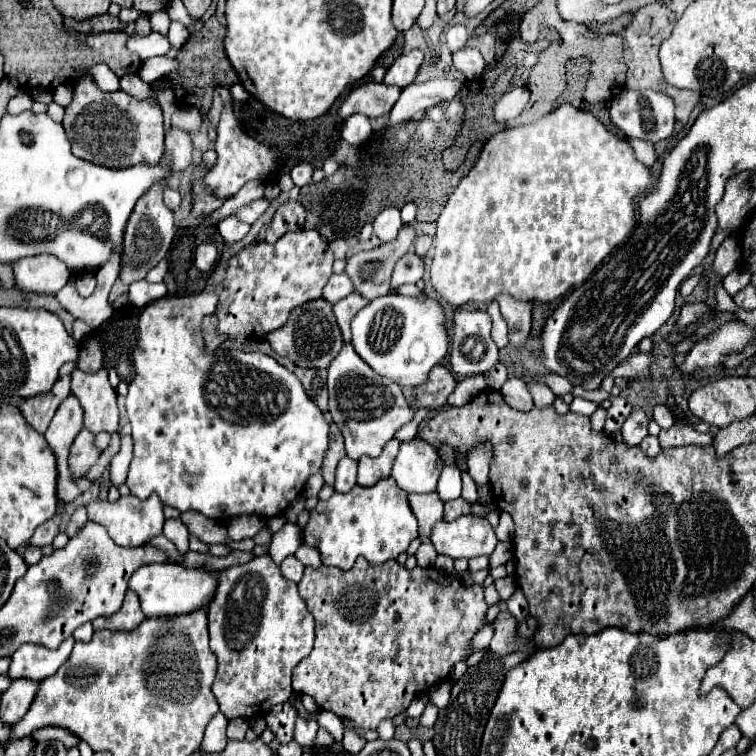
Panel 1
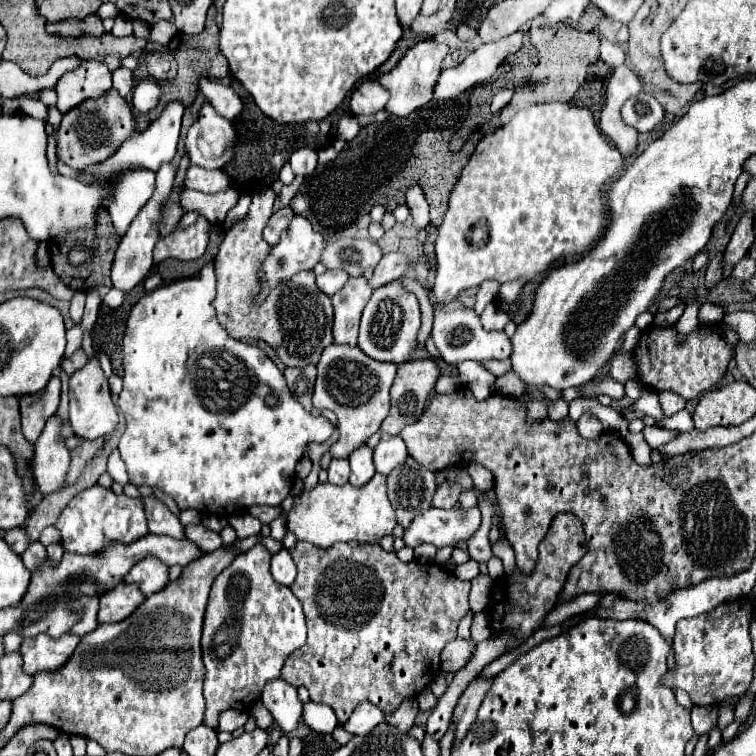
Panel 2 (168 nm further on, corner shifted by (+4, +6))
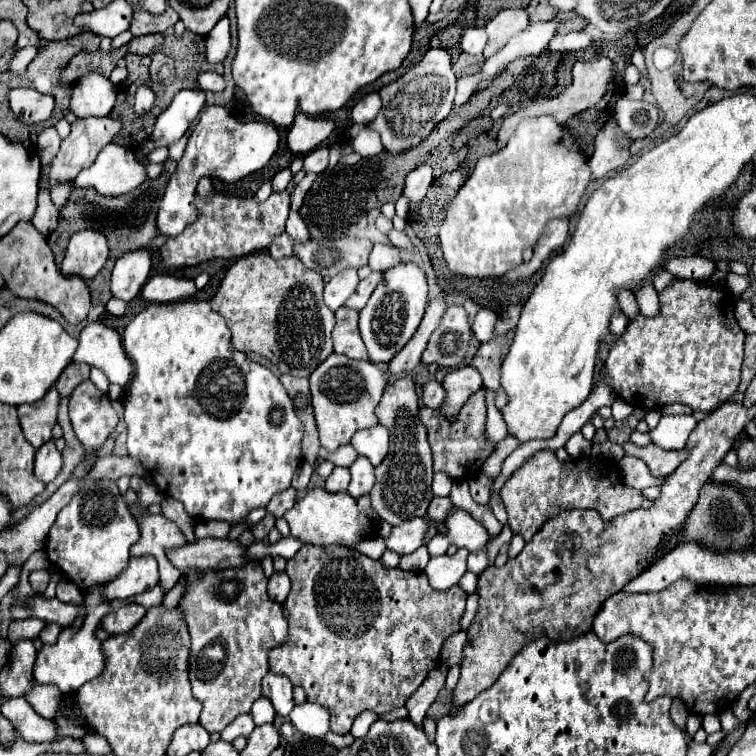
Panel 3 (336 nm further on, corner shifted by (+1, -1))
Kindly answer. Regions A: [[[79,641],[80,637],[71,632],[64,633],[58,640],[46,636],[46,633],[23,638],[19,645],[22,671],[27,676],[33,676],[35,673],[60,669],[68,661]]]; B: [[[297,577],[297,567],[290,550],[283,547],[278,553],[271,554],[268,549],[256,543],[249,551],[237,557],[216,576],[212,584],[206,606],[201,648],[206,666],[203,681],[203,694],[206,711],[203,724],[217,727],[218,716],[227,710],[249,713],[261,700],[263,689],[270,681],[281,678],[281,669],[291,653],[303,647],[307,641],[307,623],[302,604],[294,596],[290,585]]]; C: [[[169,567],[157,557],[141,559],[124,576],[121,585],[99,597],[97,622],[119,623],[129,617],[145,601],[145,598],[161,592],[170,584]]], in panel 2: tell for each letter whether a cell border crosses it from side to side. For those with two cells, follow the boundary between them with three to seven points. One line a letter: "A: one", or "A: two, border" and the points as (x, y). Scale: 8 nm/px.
A: one
B: two, border (272, 554), (270, 557), (271, 576), (277, 582), (288, 586)
C: two, border (123, 582), (133, 582), (145, 597)

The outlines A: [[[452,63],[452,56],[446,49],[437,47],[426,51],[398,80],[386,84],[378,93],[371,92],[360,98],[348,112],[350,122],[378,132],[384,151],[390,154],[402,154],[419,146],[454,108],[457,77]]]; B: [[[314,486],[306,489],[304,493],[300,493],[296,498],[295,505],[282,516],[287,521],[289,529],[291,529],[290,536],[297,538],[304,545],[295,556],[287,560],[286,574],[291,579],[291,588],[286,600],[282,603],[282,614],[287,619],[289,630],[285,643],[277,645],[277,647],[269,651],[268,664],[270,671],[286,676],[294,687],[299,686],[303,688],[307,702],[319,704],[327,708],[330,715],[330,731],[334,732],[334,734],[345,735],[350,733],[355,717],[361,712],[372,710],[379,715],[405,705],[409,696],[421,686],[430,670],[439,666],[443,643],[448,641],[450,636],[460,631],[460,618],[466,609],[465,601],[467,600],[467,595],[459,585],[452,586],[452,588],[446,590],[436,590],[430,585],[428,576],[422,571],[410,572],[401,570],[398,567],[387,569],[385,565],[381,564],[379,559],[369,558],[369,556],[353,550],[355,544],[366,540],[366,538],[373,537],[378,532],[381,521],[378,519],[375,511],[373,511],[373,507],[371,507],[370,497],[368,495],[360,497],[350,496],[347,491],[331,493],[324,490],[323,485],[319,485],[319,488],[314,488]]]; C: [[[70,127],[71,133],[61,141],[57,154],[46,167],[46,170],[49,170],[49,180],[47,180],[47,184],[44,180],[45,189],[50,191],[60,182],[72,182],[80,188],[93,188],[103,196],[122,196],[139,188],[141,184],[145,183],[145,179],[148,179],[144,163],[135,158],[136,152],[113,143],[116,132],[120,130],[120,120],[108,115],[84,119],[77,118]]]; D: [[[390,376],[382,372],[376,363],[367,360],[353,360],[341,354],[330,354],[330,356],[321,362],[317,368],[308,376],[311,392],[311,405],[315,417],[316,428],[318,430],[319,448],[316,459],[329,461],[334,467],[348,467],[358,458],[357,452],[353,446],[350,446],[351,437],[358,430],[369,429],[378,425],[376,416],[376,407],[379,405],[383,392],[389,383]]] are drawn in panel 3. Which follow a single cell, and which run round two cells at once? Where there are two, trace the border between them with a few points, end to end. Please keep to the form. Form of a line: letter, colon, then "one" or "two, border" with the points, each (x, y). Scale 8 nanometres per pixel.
A: two, border (378, 92), (381, 102), (380, 110), (378, 115), (365, 126)
B: two, border (304, 544), (328, 545), (336, 543), (352, 547)
C: two, border (112, 143), (107, 143), (96, 154), (92, 162), (75, 177), (74, 182)
D: two, border (349, 444), (341, 444), (333, 450), (327, 450), (322, 447)

